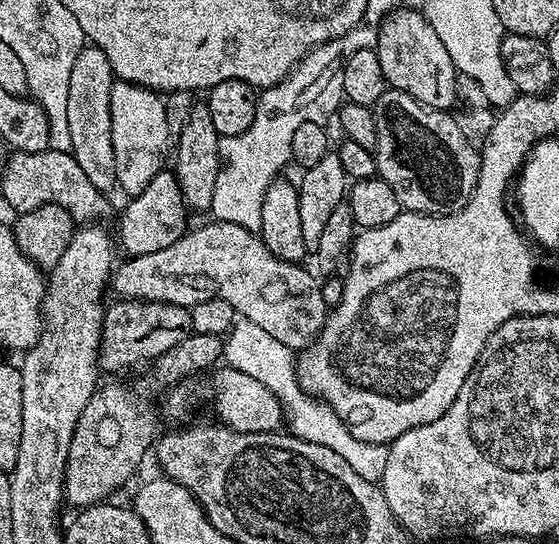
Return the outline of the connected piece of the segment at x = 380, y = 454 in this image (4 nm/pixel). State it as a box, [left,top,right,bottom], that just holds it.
[223,320,389,482]

